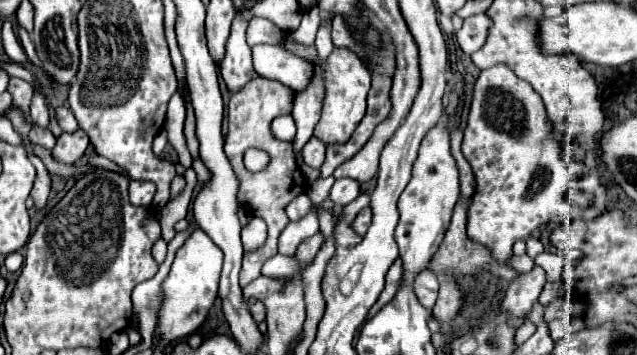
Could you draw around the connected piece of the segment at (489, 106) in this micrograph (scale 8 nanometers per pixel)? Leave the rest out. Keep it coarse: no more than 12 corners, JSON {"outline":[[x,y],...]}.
{"outline":[[505,64],[481,70],[463,154],[467,236],[513,282],[513,244],[611,196]]}

